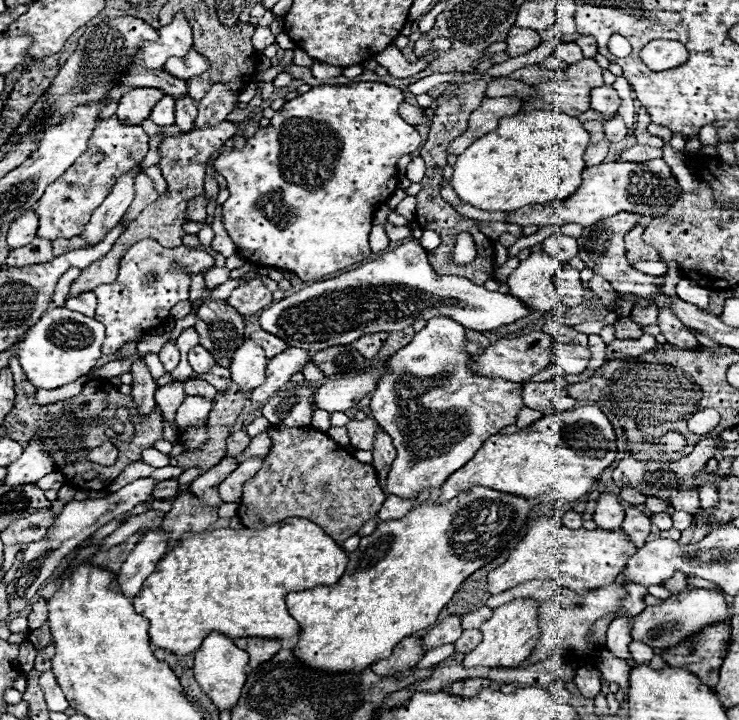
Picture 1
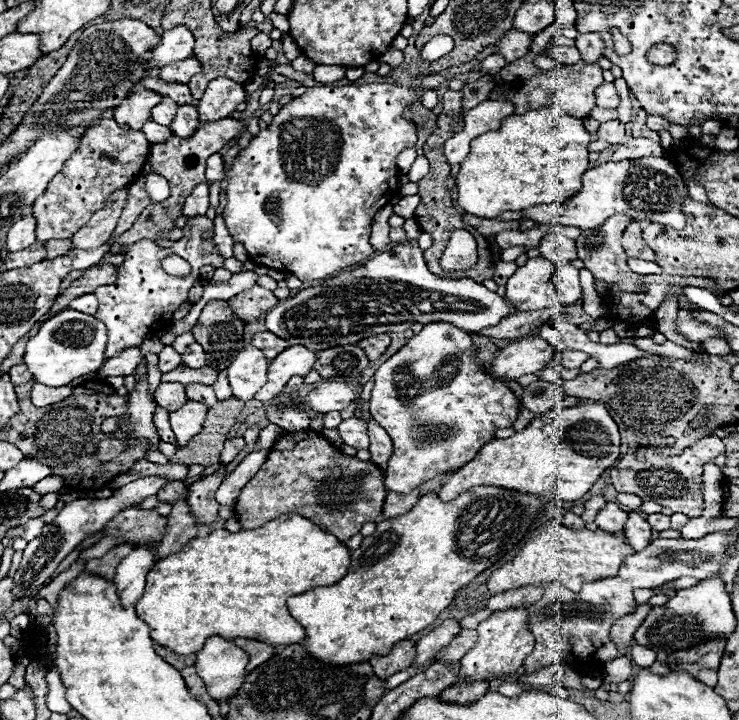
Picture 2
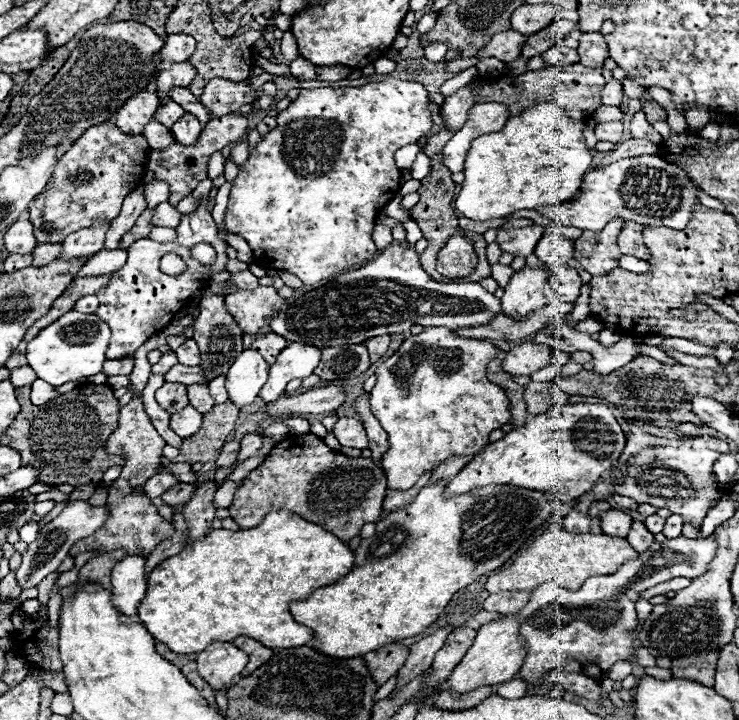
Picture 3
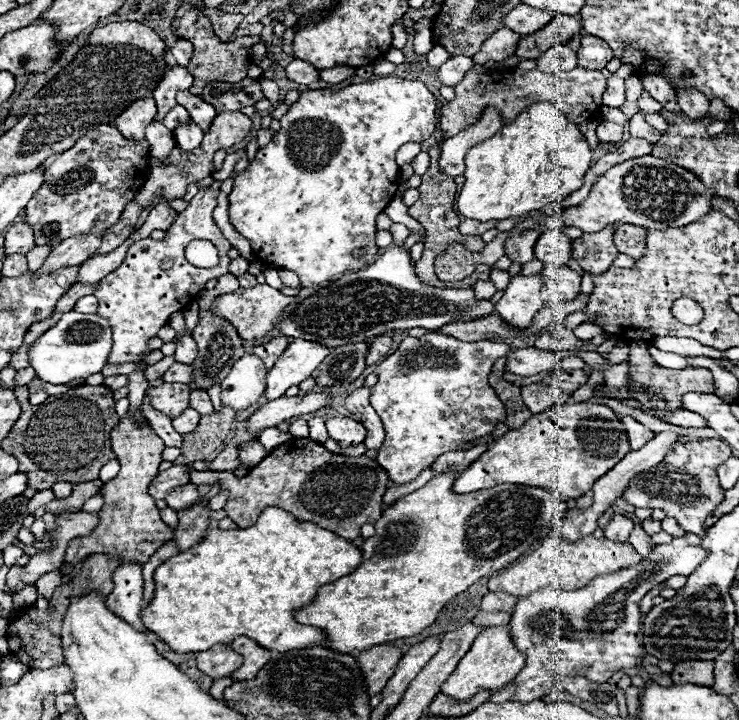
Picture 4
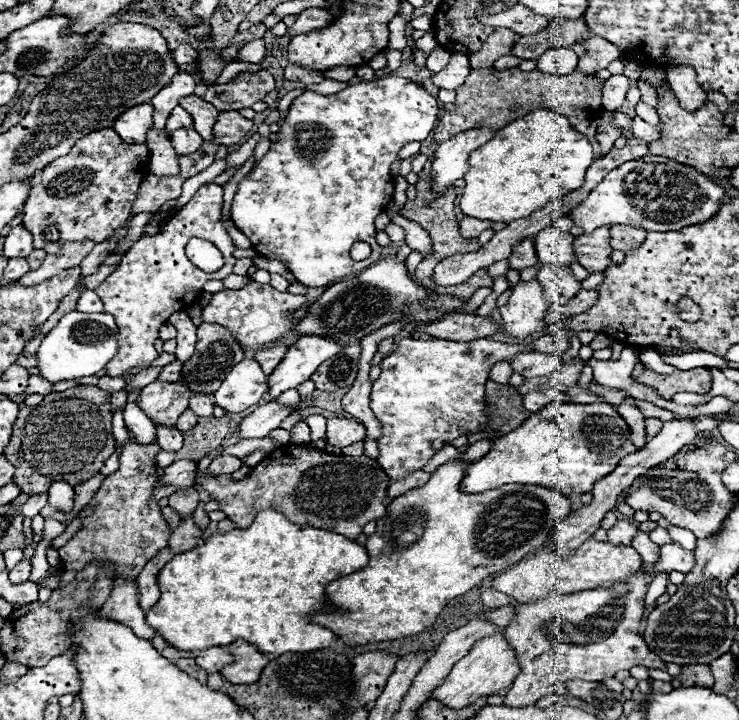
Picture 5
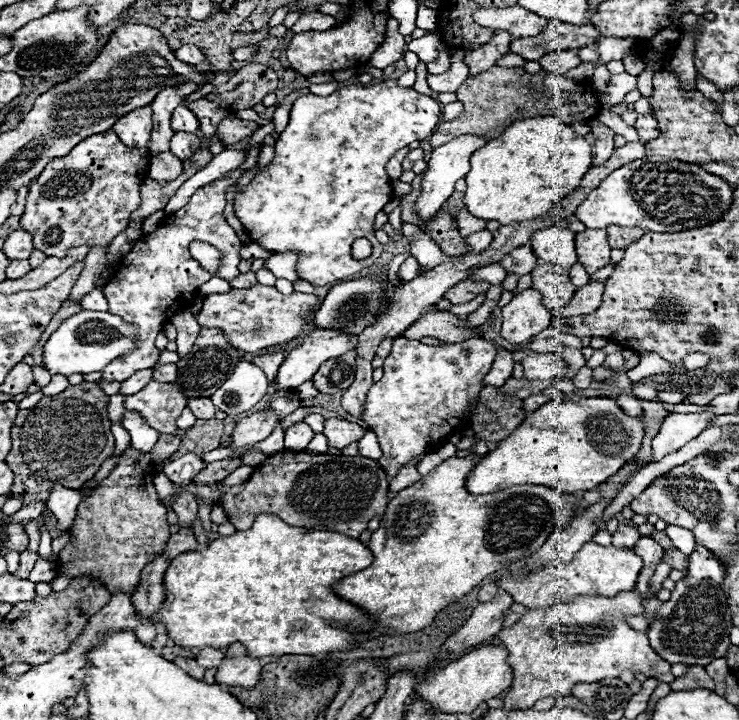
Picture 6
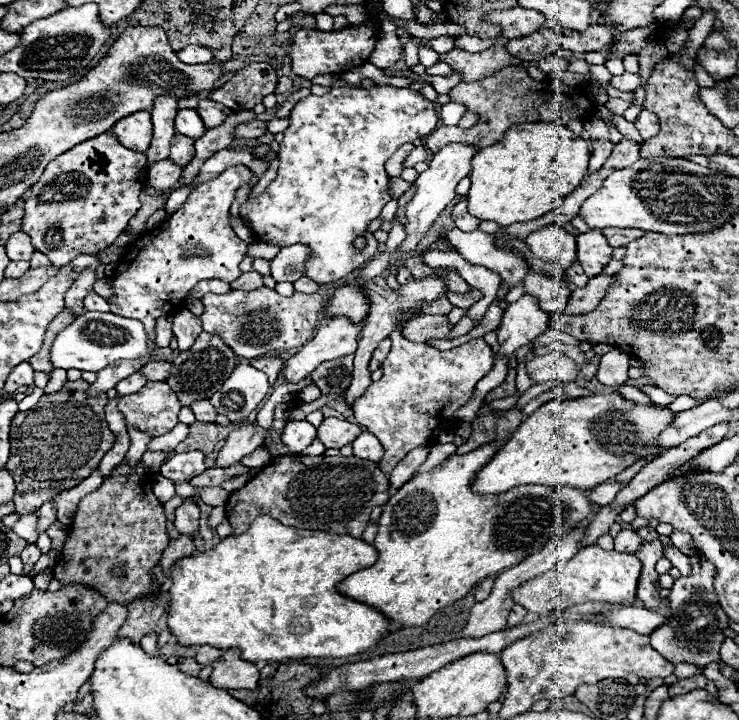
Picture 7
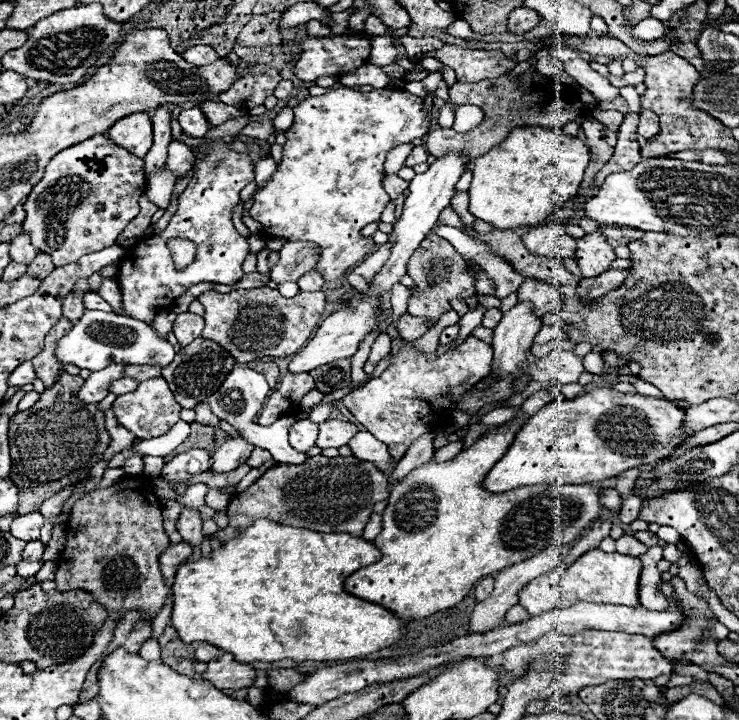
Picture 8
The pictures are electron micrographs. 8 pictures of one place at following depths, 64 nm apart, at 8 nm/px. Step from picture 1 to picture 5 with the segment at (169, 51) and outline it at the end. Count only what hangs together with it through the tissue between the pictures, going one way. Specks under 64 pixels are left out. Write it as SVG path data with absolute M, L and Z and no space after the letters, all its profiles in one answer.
M180 44L176 50L172 50L172 58L176 60L176 64L184 66L184 64L190 64L192 60L196 60L198 52L190 44Z

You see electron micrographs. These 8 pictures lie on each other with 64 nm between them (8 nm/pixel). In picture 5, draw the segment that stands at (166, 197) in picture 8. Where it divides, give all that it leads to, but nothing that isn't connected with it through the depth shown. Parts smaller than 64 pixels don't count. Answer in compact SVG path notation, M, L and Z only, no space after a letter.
M156 128L148 130L146 146L150 150L150 172L158 176L176 176L180 172L178 168L178 156L172 148L170 134L160 132Z

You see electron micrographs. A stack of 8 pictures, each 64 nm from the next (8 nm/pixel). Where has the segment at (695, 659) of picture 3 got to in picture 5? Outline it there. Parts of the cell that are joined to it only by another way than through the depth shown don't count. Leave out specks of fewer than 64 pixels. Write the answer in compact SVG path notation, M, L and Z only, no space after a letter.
M686 664L682 666L682 672L678 676L672 676L672 686L704 686L712 688L714 686L714 676L710 672L708 664Z

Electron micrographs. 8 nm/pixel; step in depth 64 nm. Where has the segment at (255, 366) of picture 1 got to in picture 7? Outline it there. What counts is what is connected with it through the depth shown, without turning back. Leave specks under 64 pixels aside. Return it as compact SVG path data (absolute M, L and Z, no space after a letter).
M238 364L220 392L216 392L210 400L218 414L224 414L228 420L240 424L248 420L252 410L258 408L268 390L270 384L264 372L252 368L250 364Z

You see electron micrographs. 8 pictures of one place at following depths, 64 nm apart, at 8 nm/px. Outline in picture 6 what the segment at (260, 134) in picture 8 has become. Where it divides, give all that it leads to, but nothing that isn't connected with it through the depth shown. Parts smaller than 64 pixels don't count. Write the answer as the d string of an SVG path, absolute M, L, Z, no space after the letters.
M230 112L230 114L224 116L222 122L218 124L216 136L218 136L224 144L234 144L234 142L240 142L242 138L252 136L256 130L258 130L258 124L256 124L256 122L240 120L240 118L232 116L232 112Z

